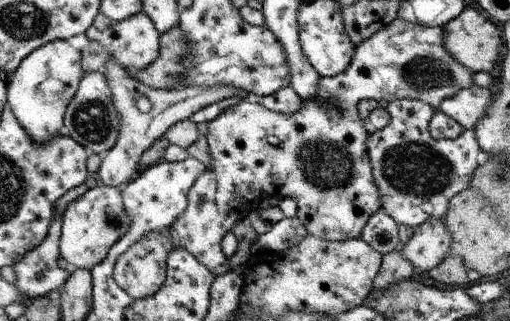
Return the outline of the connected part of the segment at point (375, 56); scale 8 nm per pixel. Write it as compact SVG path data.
M396 18L392 24L370 36L356 46L356 54L345 72L332 77L322 77L317 98L302 101L298 112L272 112L259 100L243 100L228 108L216 119L208 122L205 136L211 157L210 166L202 173L202 180L190 187L190 208L165 231L152 231L144 239L136 241L116 264L116 281L131 297L143 299L156 294L168 274L167 260L170 251L179 247L193 254L209 271L217 277L230 272L229 258L222 250L221 242L228 231L232 231L240 218L244 218L256 206L256 198L278 196L294 198L297 206L296 217L306 226L308 235L322 240L342 241L361 237L362 228L383 209L381 190L377 188L373 176L373 166L369 157L368 142L372 133L364 126L358 113L361 100L375 99L394 101L403 99L420 100L437 108L442 100L469 88L473 83L472 72L460 61L454 60L445 48L443 27L408 24Z

